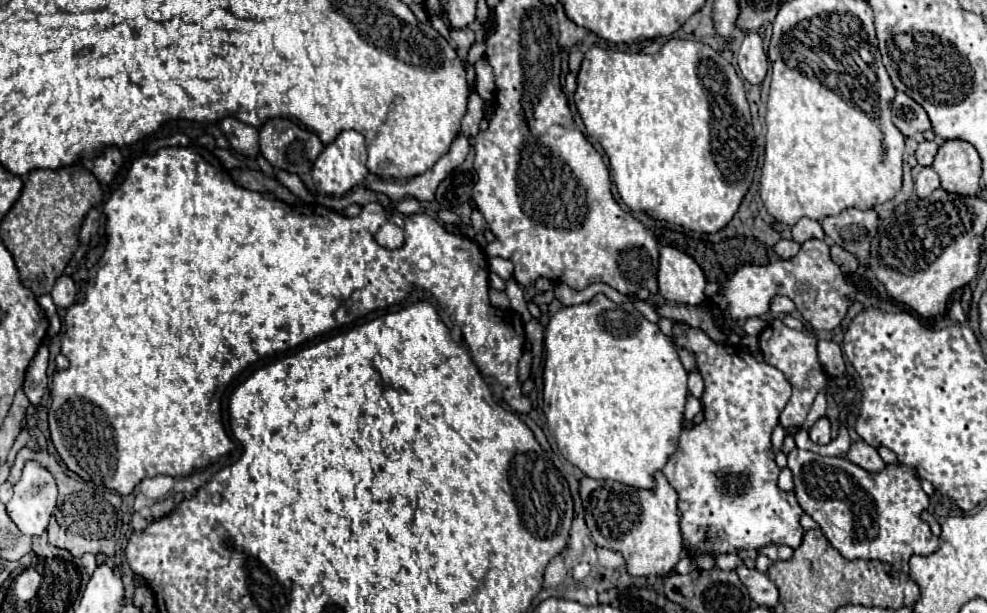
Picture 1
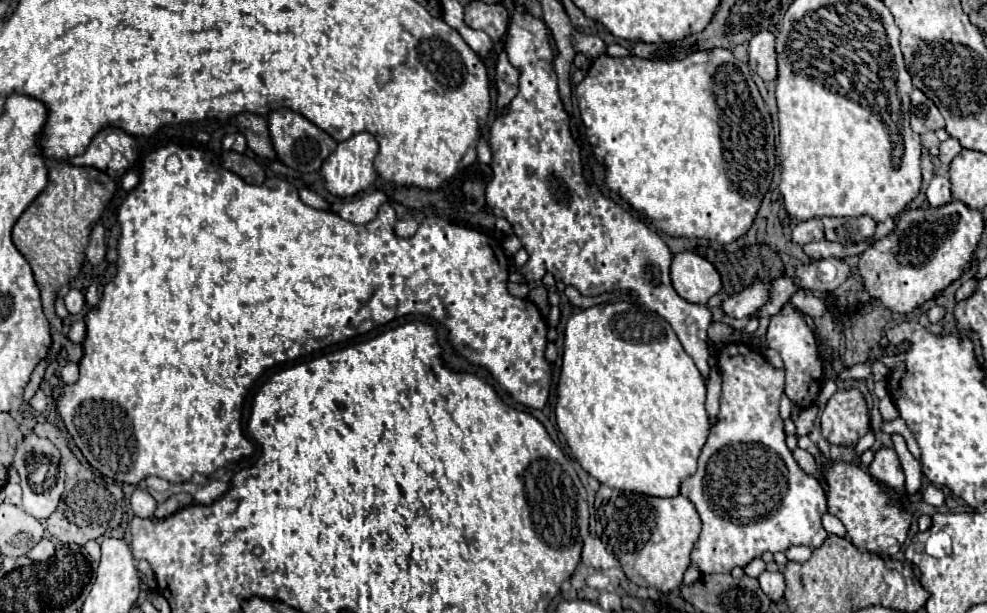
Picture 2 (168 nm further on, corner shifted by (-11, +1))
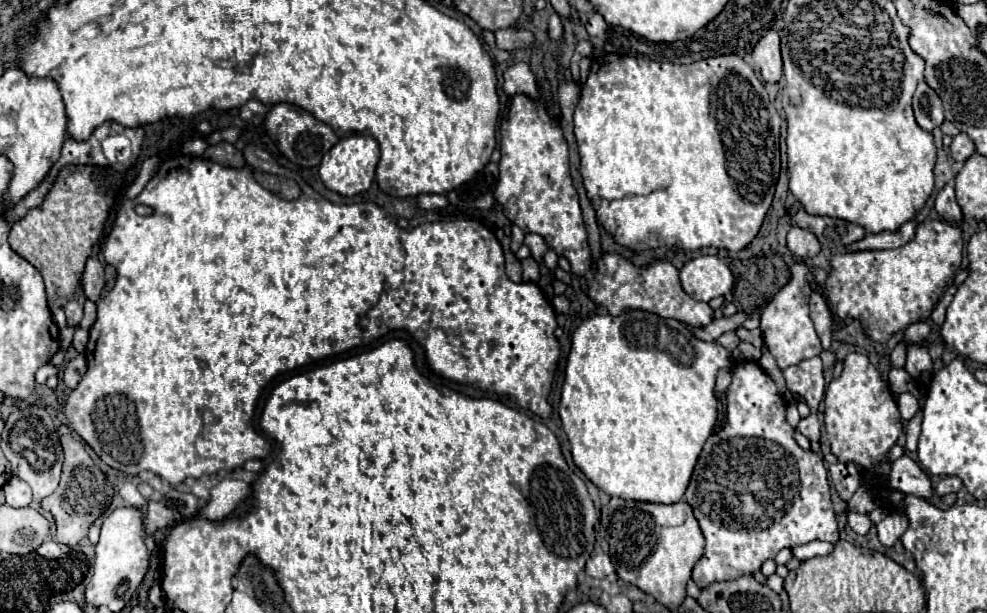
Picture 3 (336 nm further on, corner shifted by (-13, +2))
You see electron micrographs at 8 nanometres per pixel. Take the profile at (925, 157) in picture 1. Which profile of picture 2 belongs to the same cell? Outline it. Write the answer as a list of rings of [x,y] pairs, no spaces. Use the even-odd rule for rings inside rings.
[[[949,137],[947,141],[943,141],[941,143],[941,147],[939,147],[939,159],[943,161],[943,163],[951,163],[959,153],[961,153],[961,145],[959,145],[959,141],[955,139],[955,137]]]

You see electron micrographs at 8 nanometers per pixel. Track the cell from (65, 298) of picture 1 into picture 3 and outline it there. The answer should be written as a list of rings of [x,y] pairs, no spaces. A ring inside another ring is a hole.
[[[71,298],[71,300],[67,302],[67,306],[65,306],[65,314],[67,314],[69,326],[77,326],[79,320],[83,318],[83,306],[81,306],[75,298]]]

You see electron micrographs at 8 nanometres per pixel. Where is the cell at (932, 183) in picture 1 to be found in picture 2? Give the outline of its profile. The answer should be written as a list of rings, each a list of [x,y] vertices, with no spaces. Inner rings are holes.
[[[935,175],[929,189],[927,189],[927,201],[931,203],[931,207],[941,207],[951,203],[951,183],[947,177]]]

